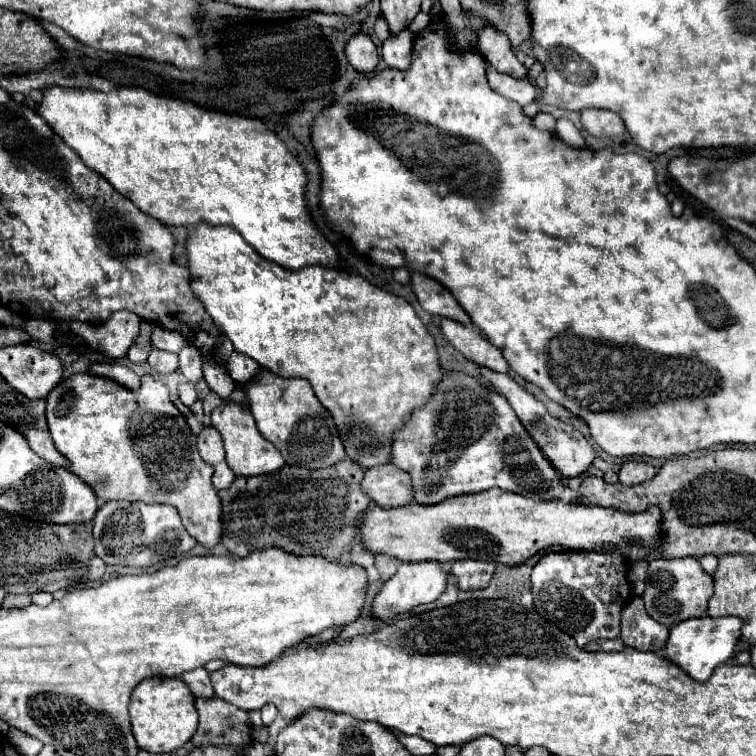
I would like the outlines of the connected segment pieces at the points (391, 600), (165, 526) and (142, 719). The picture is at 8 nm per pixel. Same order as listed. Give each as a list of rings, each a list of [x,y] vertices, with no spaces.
[[[436,561],[402,563],[398,567],[398,571],[384,583],[380,593],[376,595],[376,599],[372,603],[372,615],[380,617],[380,619],[390,619],[390,617],[396,617],[400,613],[412,611],[416,605],[432,603],[432,601],[436,601],[444,593],[446,579],[448,579],[448,573]]]
[[[108,501],[94,517],[96,555],[106,565],[150,567],[196,547],[196,539],[188,535],[172,505],[146,505],[130,501]]]
[[[152,677],[144,679],[132,693],[130,701],[130,723],[138,747],[148,753],[174,753],[186,741],[192,739],[198,729],[196,697],[182,679],[174,677]]]

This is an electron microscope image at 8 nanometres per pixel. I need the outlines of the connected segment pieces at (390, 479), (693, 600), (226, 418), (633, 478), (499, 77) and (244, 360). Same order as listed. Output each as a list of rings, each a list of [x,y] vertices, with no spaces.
[[[392,463],[366,469],[362,487],[380,507],[402,507],[414,501],[410,475]]]
[[[696,557],[654,559],[648,563],[648,577],[642,601],[646,603],[648,615],[660,621],[662,625],[672,627],[684,619],[704,617],[708,607],[708,597],[712,597],[712,577],[702,569]]]
[[[224,401],[218,407],[214,407],[212,427],[216,427],[222,435],[224,447],[226,447],[226,463],[230,465],[230,469],[236,475],[246,475],[246,477],[264,475],[264,473],[272,473],[284,465],[280,451],[270,441],[264,441],[264,437],[256,429],[252,413],[244,405],[236,403],[236,401]]]
[[[626,461],[620,469],[620,483],[624,485],[638,485],[648,479],[652,479],[658,473],[658,469],[646,461]]]
[[[488,65],[488,83],[498,95],[504,95],[520,105],[530,105],[536,99],[536,85],[532,81],[498,73],[490,65]]]
[[[234,351],[226,363],[226,369],[232,379],[240,379],[246,375],[256,375],[260,371],[260,365],[256,365],[256,361],[252,361],[250,357]]]

